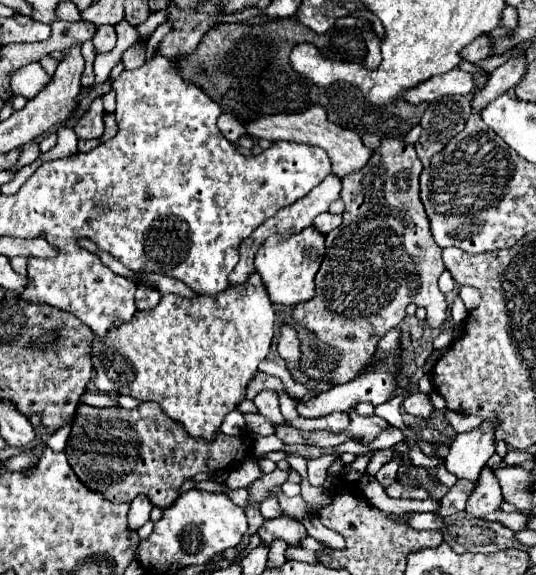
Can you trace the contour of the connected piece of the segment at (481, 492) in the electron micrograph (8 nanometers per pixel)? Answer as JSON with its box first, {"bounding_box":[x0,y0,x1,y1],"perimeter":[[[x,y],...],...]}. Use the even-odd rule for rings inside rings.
{"bounding_box":[467,466,503,518],"perimeter":[[[485,466],[481,470],[475,490],[471,492],[471,500],[467,500],[467,512],[481,518],[483,514],[499,510],[501,502],[503,502],[503,494],[501,494],[499,480],[495,478],[493,470]]]}

